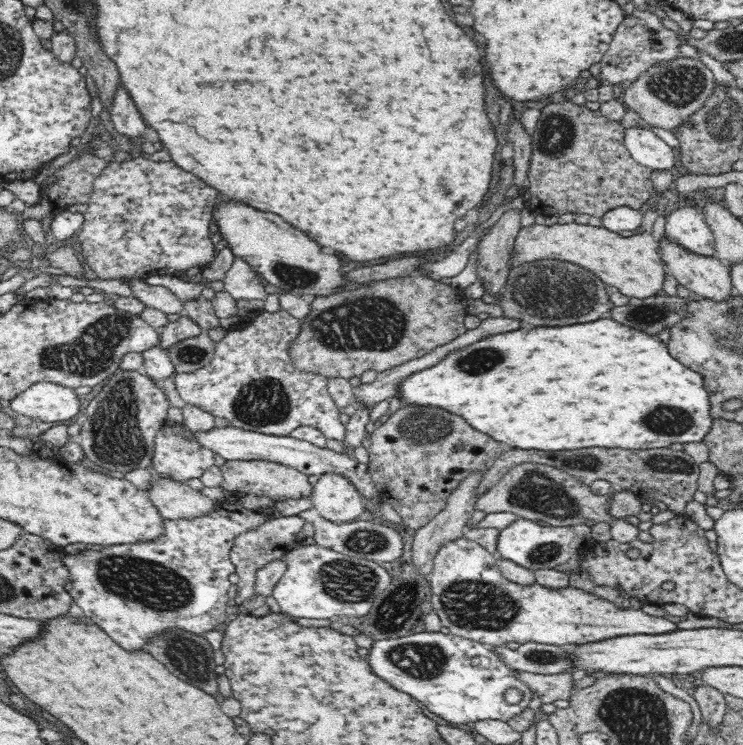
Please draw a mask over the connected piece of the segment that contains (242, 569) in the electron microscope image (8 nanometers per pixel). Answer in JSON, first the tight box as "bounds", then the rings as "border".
{"bounds":[230,515,306,601],"border":[[[282,515],[278,518],[268,518],[264,524],[242,533],[234,539],[230,558],[236,567],[235,572],[239,576],[234,594],[240,601],[247,601],[255,593],[255,575],[262,566],[267,565],[272,560],[282,560],[282,558],[285,558],[286,552],[299,546],[296,539],[298,534],[302,532],[302,526],[305,522],[306,520],[300,515]]]}

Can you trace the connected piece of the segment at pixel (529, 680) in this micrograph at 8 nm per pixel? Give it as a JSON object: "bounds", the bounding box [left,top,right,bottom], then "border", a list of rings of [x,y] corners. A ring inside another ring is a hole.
{"bounds":[516,671,577,704],"border":[[[521,671],[516,676],[520,681],[528,684],[529,689],[532,689],[540,697],[540,701],[545,704],[570,700],[577,690],[572,672],[534,674]]]}

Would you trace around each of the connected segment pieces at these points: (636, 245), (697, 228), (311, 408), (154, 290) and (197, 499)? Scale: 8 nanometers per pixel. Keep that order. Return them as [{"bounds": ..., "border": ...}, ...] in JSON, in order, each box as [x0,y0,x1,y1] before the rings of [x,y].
[{"bounds":[512,208,666,299],"border":[[[649,208],[643,214],[642,231],[623,238],[606,228],[586,224],[540,224],[521,228],[515,240],[512,267],[534,260],[562,260],[589,269],[606,284],[618,288],[624,296],[643,299],[656,296],[664,288],[666,274],[661,255],[657,252],[657,242],[652,236],[653,226],[658,218],[658,209]]]},{"bounds":[666,205,716,255],"border":[[[673,205],[667,212],[666,237],[694,255],[716,255],[713,233],[699,206],[679,208]]]},{"bounds":[175,309,354,458],"border":[[[280,309],[277,312],[268,312],[268,311],[258,311],[257,314],[251,315],[246,318],[245,322],[242,324],[236,324],[231,326],[229,332],[226,332],[224,338],[218,338],[218,341],[215,342],[215,354],[214,358],[210,361],[208,366],[200,368],[200,370],[194,370],[194,372],[182,372],[176,374],[175,384],[178,394],[180,394],[182,400],[188,404],[193,404],[206,412],[212,414],[212,416],[220,416],[224,420],[228,421],[228,424],[241,429],[249,430],[250,432],[259,432],[265,435],[272,436],[288,436],[293,430],[296,430],[298,427],[314,427],[318,430],[321,430],[324,433],[324,436],[327,438],[332,438],[338,440],[344,446],[344,453],[349,457],[354,458],[354,448],[347,446],[344,439],[346,436],[345,425],[340,421],[340,415],[342,414],[342,409],[334,402],[334,399],[331,397],[328,386],[328,379],[318,373],[308,373],[304,371],[299,371],[292,361],[290,361],[290,355],[288,355],[288,346],[292,340],[296,340],[298,334],[300,333],[301,328],[301,319],[294,318],[290,313],[286,312],[284,309]]]},{"bounds":[116,276,183,315],"border":[[[120,276],[116,278],[126,285],[130,285],[132,296],[142,301],[145,307],[160,312],[161,315],[178,314],[182,310],[183,301],[178,296],[161,285],[150,285],[146,280],[137,276]]]},{"bounds":[144,476,214,519],"border":[[[159,476],[156,481],[150,479],[144,491],[163,519],[202,516],[214,508],[212,499],[169,476]]]}]

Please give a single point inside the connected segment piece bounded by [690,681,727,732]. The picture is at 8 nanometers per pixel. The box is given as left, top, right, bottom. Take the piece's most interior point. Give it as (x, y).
(711, 702)

